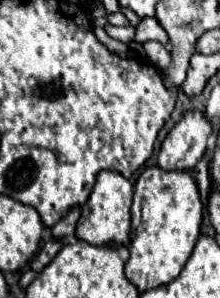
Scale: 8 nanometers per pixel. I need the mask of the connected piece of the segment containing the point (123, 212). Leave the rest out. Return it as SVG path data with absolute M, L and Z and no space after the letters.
M100 170L96 184L88 200L80 208L80 220L76 224L76 236L94 246L104 244L130 244L130 204L132 204L132 184L120 172Z

